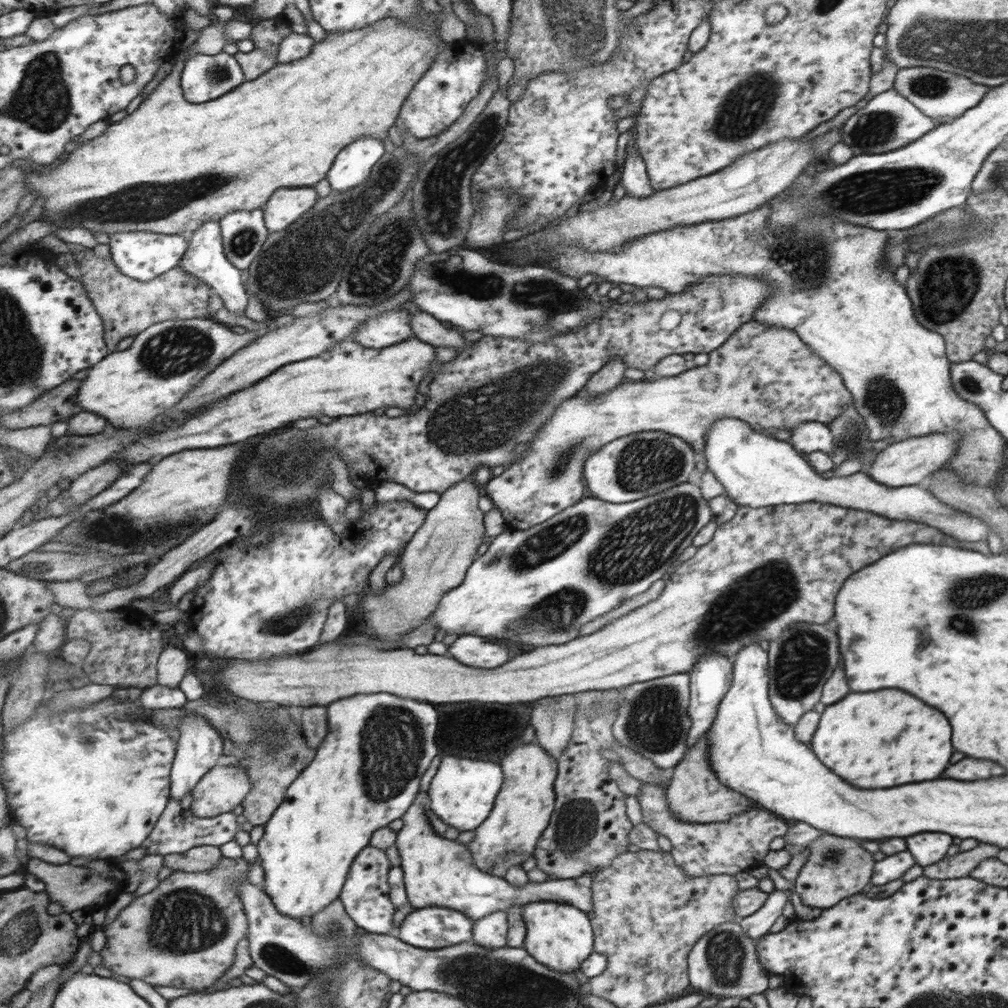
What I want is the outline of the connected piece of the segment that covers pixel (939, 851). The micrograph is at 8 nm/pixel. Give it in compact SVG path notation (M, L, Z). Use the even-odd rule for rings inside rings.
M922 832L922 836L910 838L908 852L914 852L914 856L918 856L920 866L930 866L944 858L952 842L954 842L952 836L946 836L940 832Z

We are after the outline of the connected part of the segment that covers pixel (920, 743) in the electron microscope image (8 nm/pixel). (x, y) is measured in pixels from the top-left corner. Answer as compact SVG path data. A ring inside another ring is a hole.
M902 690L854 692L828 706L810 747L838 776L864 790L934 780L946 770L954 752L946 716Z

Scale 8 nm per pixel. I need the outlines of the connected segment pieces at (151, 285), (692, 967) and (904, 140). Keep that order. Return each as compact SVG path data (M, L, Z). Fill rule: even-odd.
M93 249L90 252L76 252L76 256L82 268L82 279L89 296L95 302L101 316L106 318L111 353L118 352L118 346L124 338L134 336L134 324L136 332L138 330L144 332L156 324L169 320L212 318L209 307L215 293L213 287L182 266L150 282L143 282L122 272L114 257L98 258Z
M738 921L713 928L694 946L689 956L689 977L692 991L708 994L708 997L749 998L748 994L760 994L768 988L768 976L758 962L756 944L744 933Z
M892 88L874 96L866 106L851 116L841 127L841 141L849 146L855 155L884 154L918 140L938 125L939 122L936 119L926 116L918 107L902 98Z

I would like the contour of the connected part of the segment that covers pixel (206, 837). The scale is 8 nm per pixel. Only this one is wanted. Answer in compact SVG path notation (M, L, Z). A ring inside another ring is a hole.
M172 798L161 822L157 824L149 841L142 848L148 850L150 855L166 856L186 853L198 846L224 846L228 842L236 841L236 836L241 831L240 824L234 812L216 817L198 817L194 810L184 809L180 800Z

